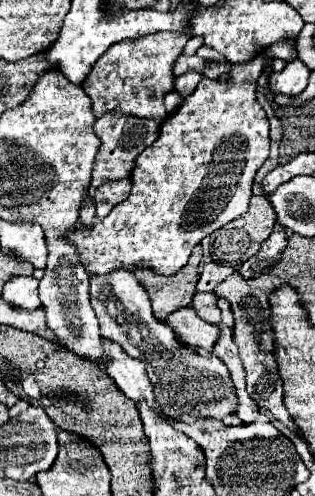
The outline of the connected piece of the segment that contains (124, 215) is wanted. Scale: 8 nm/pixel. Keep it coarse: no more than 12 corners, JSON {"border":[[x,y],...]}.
{"border":[[276,42],[202,78],[130,196],[64,234],[90,276],[172,276],[246,214],[270,154]]}

